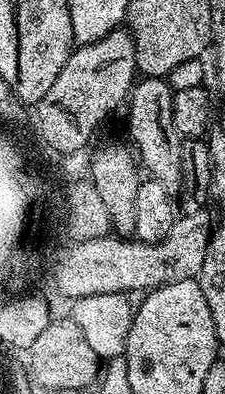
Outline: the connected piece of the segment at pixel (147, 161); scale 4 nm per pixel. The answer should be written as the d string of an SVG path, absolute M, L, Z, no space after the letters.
M144 77L133 86L127 100L128 135L131 146L143 170L173 195L179 196L180 186L186 183L184 143L172 120L172 86L164 77Z

